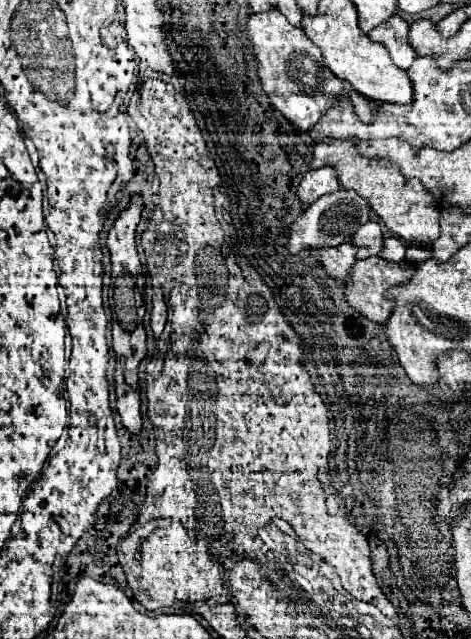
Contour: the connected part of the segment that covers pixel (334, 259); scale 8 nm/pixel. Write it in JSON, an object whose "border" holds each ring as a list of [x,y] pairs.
{"border":[[[341,244],[335,248],[321,248],[319,260],[325,266],[327,274],[333,276],[339,282],[345,282],[349,278],[349,268],[353,268],[357,260],[357,246],[355,244]]]}

